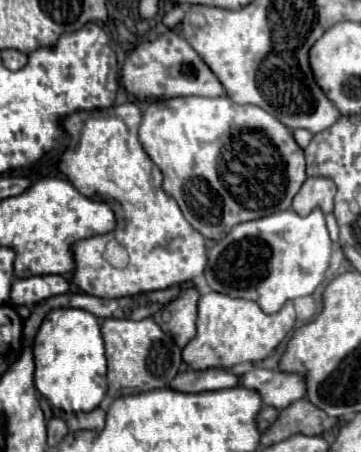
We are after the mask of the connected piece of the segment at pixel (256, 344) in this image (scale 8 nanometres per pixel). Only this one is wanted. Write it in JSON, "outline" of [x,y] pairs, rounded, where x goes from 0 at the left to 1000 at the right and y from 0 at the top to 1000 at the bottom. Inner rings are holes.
{"outline":[[[582,644],[548,666],[548,737],[510,768],[504,790],[532,816],[637,816],[676,799],[720,799],[770,768],[770,759],[814,723],[814,710],[820,697],[809,666],[792,666],[792,675],[770,692],[737,697],[709,666]]]}

